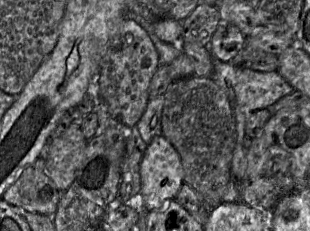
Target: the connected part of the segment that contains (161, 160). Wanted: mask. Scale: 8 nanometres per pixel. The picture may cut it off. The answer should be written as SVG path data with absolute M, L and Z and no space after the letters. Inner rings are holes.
M156 136L147 145L140 164L142 204L149 212L163 208L176 198L184 184L180 155L164 136Z

